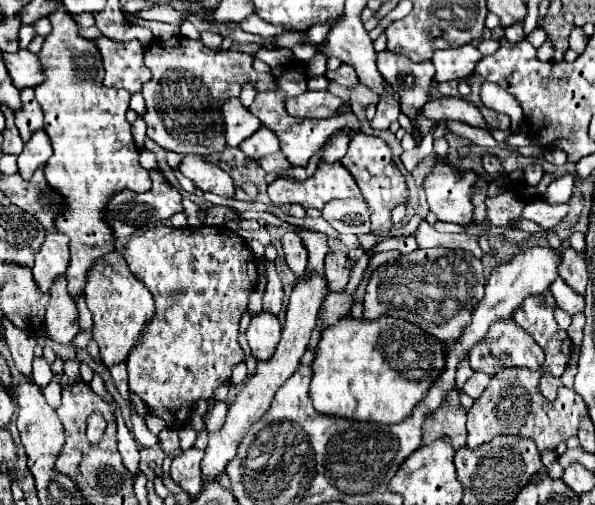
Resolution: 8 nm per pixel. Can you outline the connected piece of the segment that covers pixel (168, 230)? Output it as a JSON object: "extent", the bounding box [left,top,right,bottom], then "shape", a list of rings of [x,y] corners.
{"extent":[123,226,259,428],"shape":[[[155,226],[143,234],[133,234],[125,244],[123,256],[133,276],[153,294],[157,306],[155,318],[149,324],[149,330],[145,330],[141,346],[137,346],[127,358],[129,390],[147,404],[153,416],[165,420],[169,428],[181,428],[189,422],[195,402],[201,398],[209,400],[217,386],[229,382],[233,366],[245,360],[237,334],[239,320],[247,310],[247,298],[259,280],[257,262],[243,238],[231,230],[221,230],[219,226],[203,226],[197,230]]]}

